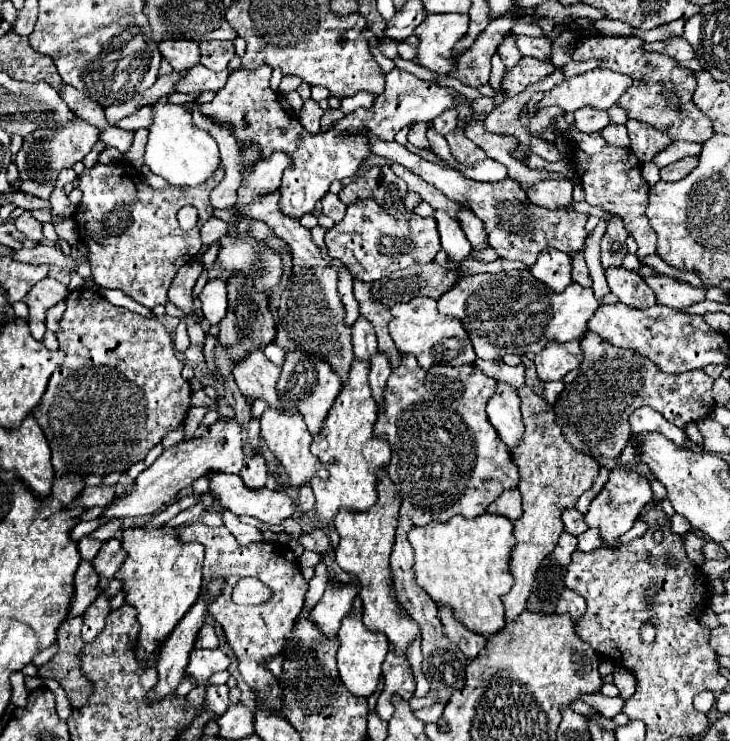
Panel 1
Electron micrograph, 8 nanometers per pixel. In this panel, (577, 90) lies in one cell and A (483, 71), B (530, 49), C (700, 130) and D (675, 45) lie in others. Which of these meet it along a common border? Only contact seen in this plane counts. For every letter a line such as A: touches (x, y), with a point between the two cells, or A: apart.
A: apart
B: apart
C: touches (622, 73)
D: apart

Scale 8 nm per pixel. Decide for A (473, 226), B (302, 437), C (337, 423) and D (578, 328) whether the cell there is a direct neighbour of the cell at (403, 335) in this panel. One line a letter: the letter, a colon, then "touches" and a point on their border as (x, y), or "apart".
A: apart
B: apart
C: apart
D: touches (462, 327)

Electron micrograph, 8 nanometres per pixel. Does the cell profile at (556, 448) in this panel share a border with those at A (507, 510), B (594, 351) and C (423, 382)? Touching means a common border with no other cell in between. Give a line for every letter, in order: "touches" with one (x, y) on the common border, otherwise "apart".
A: touches (521, 505)
B: touches (569, 441)
C: touches (517, 466)

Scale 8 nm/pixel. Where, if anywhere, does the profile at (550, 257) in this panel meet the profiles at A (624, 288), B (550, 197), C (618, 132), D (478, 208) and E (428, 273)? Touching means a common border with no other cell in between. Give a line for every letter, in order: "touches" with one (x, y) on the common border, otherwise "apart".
A: apart
B: apart
C: apart
D: touches (550, 248)
E: apart

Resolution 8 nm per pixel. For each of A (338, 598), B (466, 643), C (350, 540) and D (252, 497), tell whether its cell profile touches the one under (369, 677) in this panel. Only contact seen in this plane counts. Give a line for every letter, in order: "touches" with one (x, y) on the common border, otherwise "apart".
A: touches (340, 623)
B: apart
C: touches (374, 631)
D: apart

